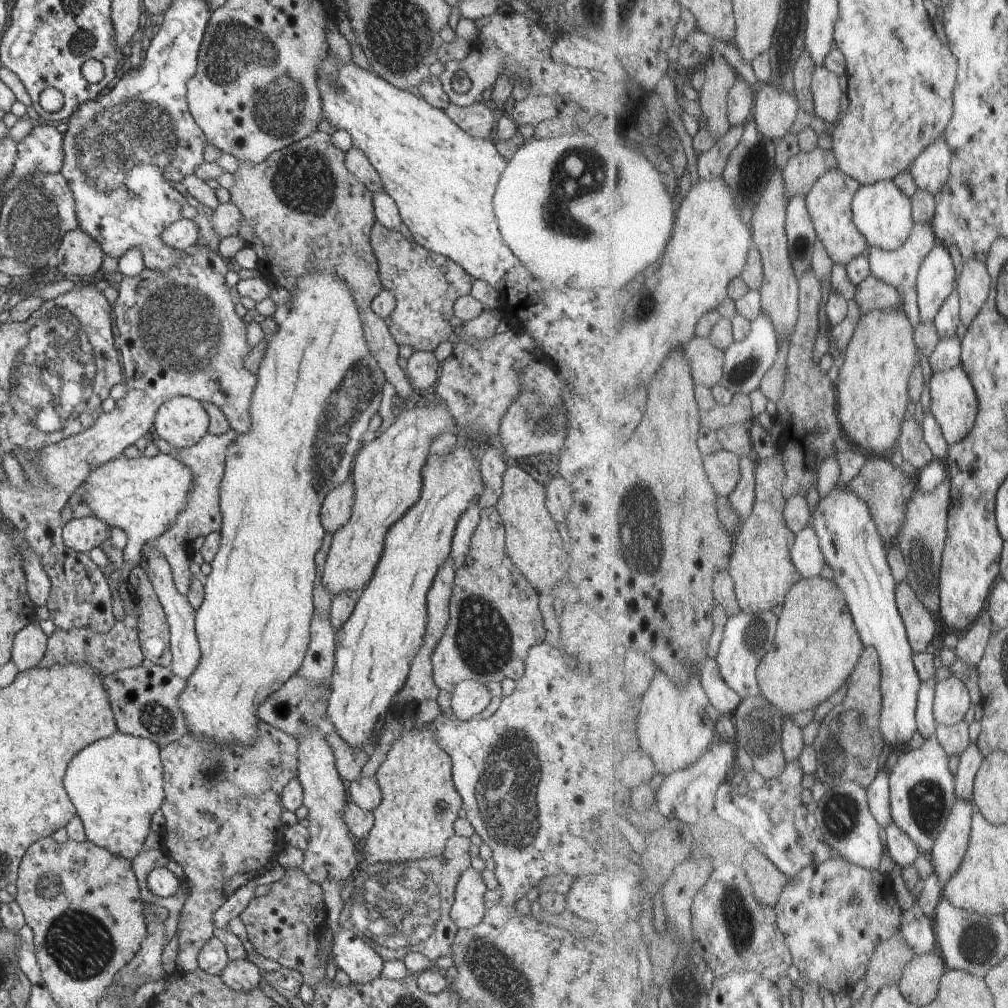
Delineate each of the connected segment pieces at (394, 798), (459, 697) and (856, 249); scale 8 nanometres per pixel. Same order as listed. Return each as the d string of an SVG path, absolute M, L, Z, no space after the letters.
M421 726L407 727L399 739L395 739L384 762L378 767L375 779L381 790L381 803L373 810L375 821L368 836L359 845L360 858L372 863L414 862L440 856L447 840L454 835L454 822L463 800L453 783L451 758L436 744L433 732Z
M465 680L458 683L451 696L454 718L469 721L480 717L480 713L490 704L491 697L486 685L478 681Z
M838 168L823 176L807 196L819 238L829 248L832 258L838 264L849 265L868 251L872 245L856 224L855 219L855 198L862 187L860 180Z

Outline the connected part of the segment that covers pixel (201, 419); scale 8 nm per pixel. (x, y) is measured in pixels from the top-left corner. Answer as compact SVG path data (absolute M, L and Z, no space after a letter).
M174 397L156 411L152 436L163 438L173 448L185 449L208 433L208 425L203 403L192 397Z

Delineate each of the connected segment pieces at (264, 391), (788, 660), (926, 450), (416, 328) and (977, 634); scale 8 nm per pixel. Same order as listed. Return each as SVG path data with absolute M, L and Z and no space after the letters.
M311 273L298 278L296 290L292 292L293 299L278 305L274 314L275 322L280 330L268 340L264 358L261 359L256 372L256 386L249 406L251 427L246 434L237 434L236 440L228 445L219 498L223 518L222 528L219 530L221 541L218 552L211 562L212 571L204 584L204 600L195 612L195 633L200 645L201 657L194 672L185 681L184 690L178 699L188 734L207 743L210 747L214 744L224 747L253 746L259 739L258 724L262 722L257 713L259 706L299 672L311 641L311 620L316 612L312 605L312 592L314 592L314 580L316 580L314 556L322 546L322 538L325 533L321 523L321 506L330 491L349 480L353 460L366 442L365 436L370 431L370 419L378 412L382 398L381 388L386 381L383 370L372 357L366 344L363 322L354 297L349 290L344 281L336 280L327 273Z
M805 577L790 591L781 613L776 646L759 668L764 696L789 715L817 709L849 684L867 647L836 578Z
M915 418L904 423L900 444L900 451L904 458L919 471L926 468L930 462L938 459L928 442L925 427L922 428L922 424L917 422Z
M378 220L371 230L371 247L377 260L381 285L395 296L397 302L392 314L385 320L390 334L398 345L408 344L416 351L432 353L455 330L450 327L449 323L455 315L453 311L454 303L460 297L470 295L474 279L452 259L420 246L412 238L407 239L399 230L386 228Z
M988 609L972 625L963 638L960 638L956 651L958 658L968 666L979 671L980 665L986 656L989 642L994 636L994 626L996 622Z

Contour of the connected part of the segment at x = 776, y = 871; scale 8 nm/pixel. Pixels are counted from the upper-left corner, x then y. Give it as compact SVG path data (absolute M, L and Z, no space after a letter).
M754 850L746 862L746 870L752 876L756 886L758 900L776 907L781 901L784 889L791 883L791 876L786 874L765 852Z

